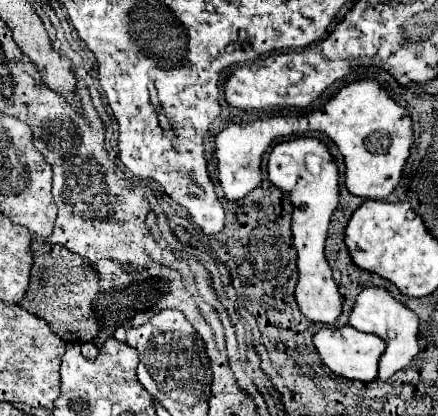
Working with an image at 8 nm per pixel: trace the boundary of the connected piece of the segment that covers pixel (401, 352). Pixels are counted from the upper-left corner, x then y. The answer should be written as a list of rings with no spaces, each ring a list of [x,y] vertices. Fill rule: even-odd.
[[[376,286],[364,288],[352,306],[352,312],[348,316],[348,324],[360,332],[376,334],[378,338],[382,338],[386,342],[386,350],[378,362],[378,380],[388,380],[398,370],[406,368],[412,362],[412,358],[420,352],[418,316],[412,310],[408,310],[406,306],[402,306],[400,302],[396,302],[384,288],[376,288]]]

